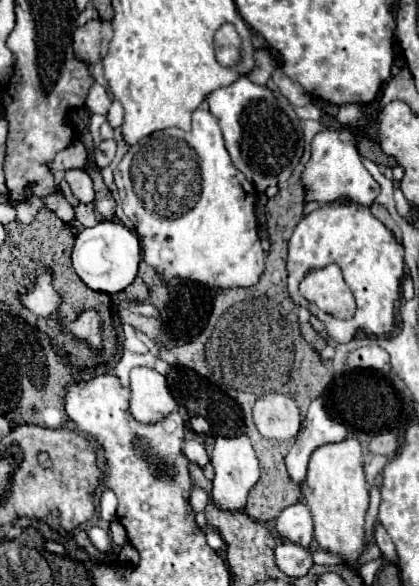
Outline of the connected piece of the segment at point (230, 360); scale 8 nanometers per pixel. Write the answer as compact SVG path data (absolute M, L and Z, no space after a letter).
M300 184L288 186L268 200L266 218L268 218L268 234L270 234L270 252L266 256L266 270L260 282L254 288L220 290L214 298L212 312L204 330L192 342L184 346L168 348L166 338L162 336L164 334L162 320L158 316L152 316L152 318L138 316L122 308L117 295L112 295L112 302L117 308L121 322L130 324L142 334L146 334L158 346L162 360L166 360L168 364L180 364L180 366L188 366L196 370L200 376L220 386L228 396L232 396L242 406L246 434L252 440L254 450L258 452L258 460L262 468L260 484L270 486L270 488L254 486L244 506L244 512L250 518L260 522L274 520L284 508L296 504L300 500L300 488L296 482L292 482L284 466L284 456L288 454L294 438L288 438L288 442L264 438L252 422L254 400L268 392L288 394L296 400L298 412L302 417L306 414L310 402L318 398L334 378L330 360L324 362L318 356L318 352L310 348L310 344L300 336L298 306L290 300L286 292L286 246L296 224L302 220L302 216L304 216L304 192Z

